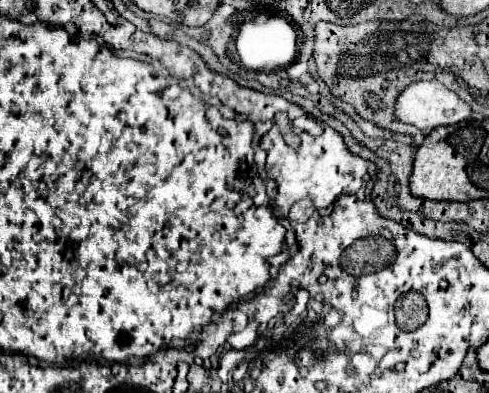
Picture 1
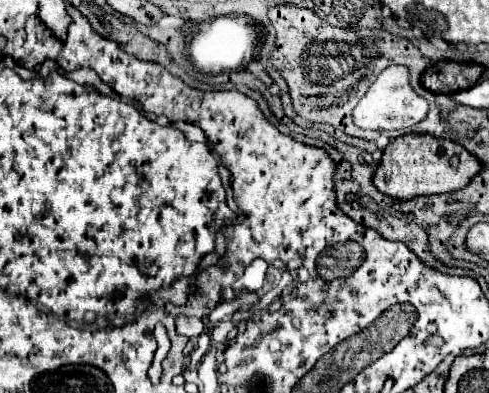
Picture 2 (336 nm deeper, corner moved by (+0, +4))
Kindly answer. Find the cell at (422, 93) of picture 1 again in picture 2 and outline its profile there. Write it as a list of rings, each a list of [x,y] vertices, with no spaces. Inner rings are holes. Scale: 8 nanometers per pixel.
[[[391,65],[387,67],[381,77],[369,87],[365,97],[359,101],[359,105],[353,109],[353,121],[363,129],[403,129],[413,127],[421,123],[429,113],[429,103],[425,97],[417,95],[409,81],[409,69],[403,65]]]

